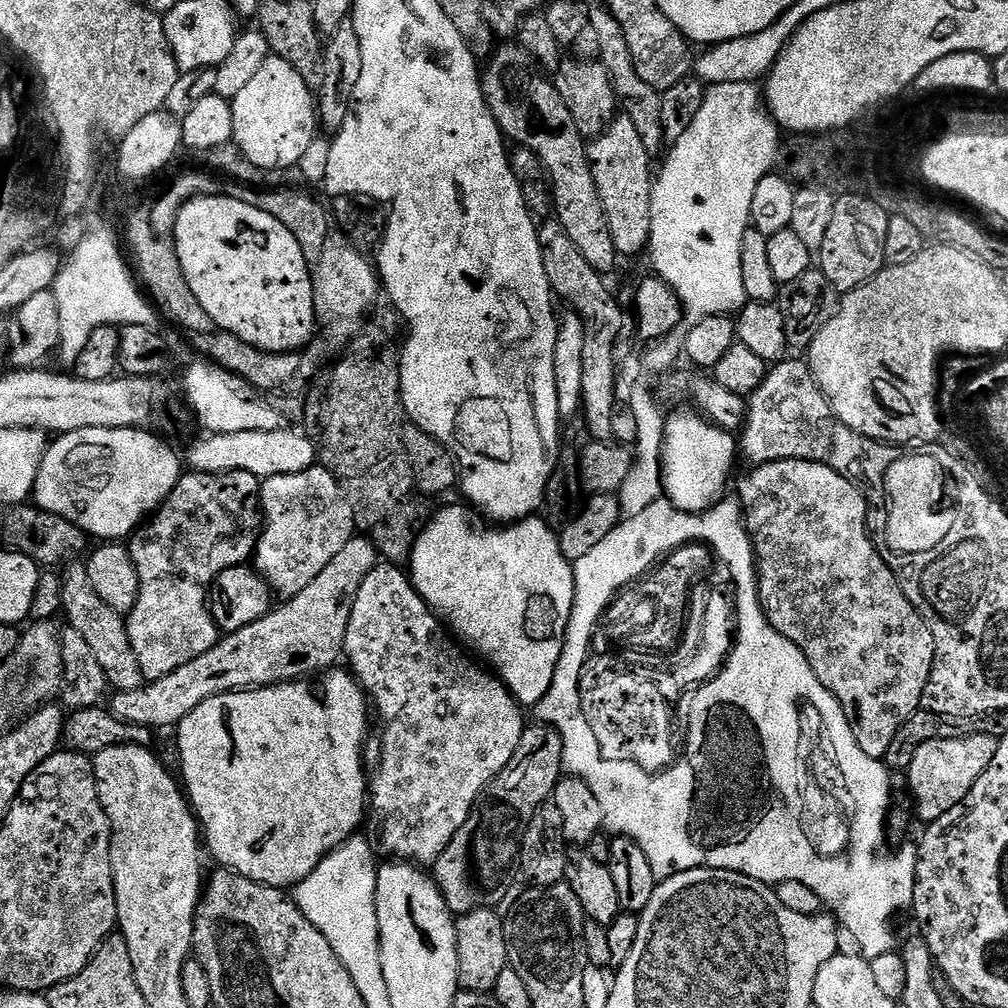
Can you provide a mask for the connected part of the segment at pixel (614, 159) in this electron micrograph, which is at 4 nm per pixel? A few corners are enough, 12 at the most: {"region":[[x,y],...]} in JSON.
{"region":[[630,118],[587,145],[616,251],[648,248],[654,172]]}

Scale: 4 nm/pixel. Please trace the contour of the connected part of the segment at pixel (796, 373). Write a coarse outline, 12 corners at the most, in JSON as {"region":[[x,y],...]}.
{"region":[[803,359],[747,397],[749,465],[813,460],[860,482],[897,449],[846,426]]}

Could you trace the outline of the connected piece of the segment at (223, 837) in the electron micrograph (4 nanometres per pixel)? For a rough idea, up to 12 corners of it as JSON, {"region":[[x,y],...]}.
{"region":[[351,671],[175,733],[217,865],[291,889],[361,831]]}

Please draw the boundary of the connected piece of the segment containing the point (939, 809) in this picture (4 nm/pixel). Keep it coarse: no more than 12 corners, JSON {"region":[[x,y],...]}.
{"region":[[995,736],[918,746],[906,770],[916,812],[954,810],[994,762]]}

